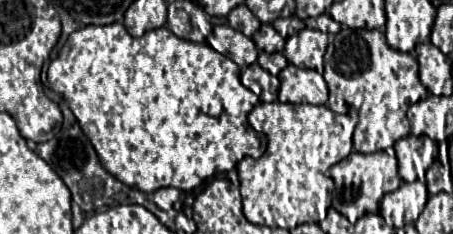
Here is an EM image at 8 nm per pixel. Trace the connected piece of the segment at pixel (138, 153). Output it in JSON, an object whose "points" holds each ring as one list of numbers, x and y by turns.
{"points":[[111,23,111,25,87,25,79,31,73,31,67,39,67,43,63,45,63,49,59,51,57,59,51,61,49,71,47,71,47,81,49,81,49,89,63,95,65,101,69,103,69,109,73,111,73,115,77,117,83,133,89,137,89,141,93,143,101,165,113,175,117,177,121,183,139,189,143,193,153,193,161,187,175,187,179,191,191,191,195,187,199,187,203,181,211,179,215,173,223,173,223,171,231,171,243,157,261,157,261,139,257,135,257,131,249,125,247,115,249,111,259,103,259,97,249,91,247,87,243,87,241,79,239,79,239,67,225,55,219,55,211,45,207,43,193,43,187,39,181,39,177,35,173,35,167,27,159,27,153,31,147,31,141,39,135,39,127,33,127,29,121,23]]}

